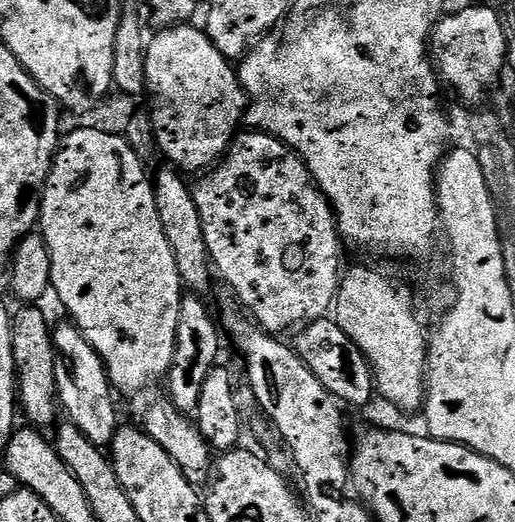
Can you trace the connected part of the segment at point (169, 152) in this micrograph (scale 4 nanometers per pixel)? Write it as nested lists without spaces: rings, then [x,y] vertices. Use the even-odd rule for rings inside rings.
[[[183,22],[166,26],[162,32],[151,39],[146,55],[146,87],[149,95],[154,95],[152,117],[154,134],[159,153],[167,156],[169,163],[183,173],[205,173],[214,167],[230,148],[234,137],[238,135],[244,124],[248,107],[246,91],[238,80],[235,65],[226,59],[220,50],[210,41],[201,27],[193,28],[193,23]]]

